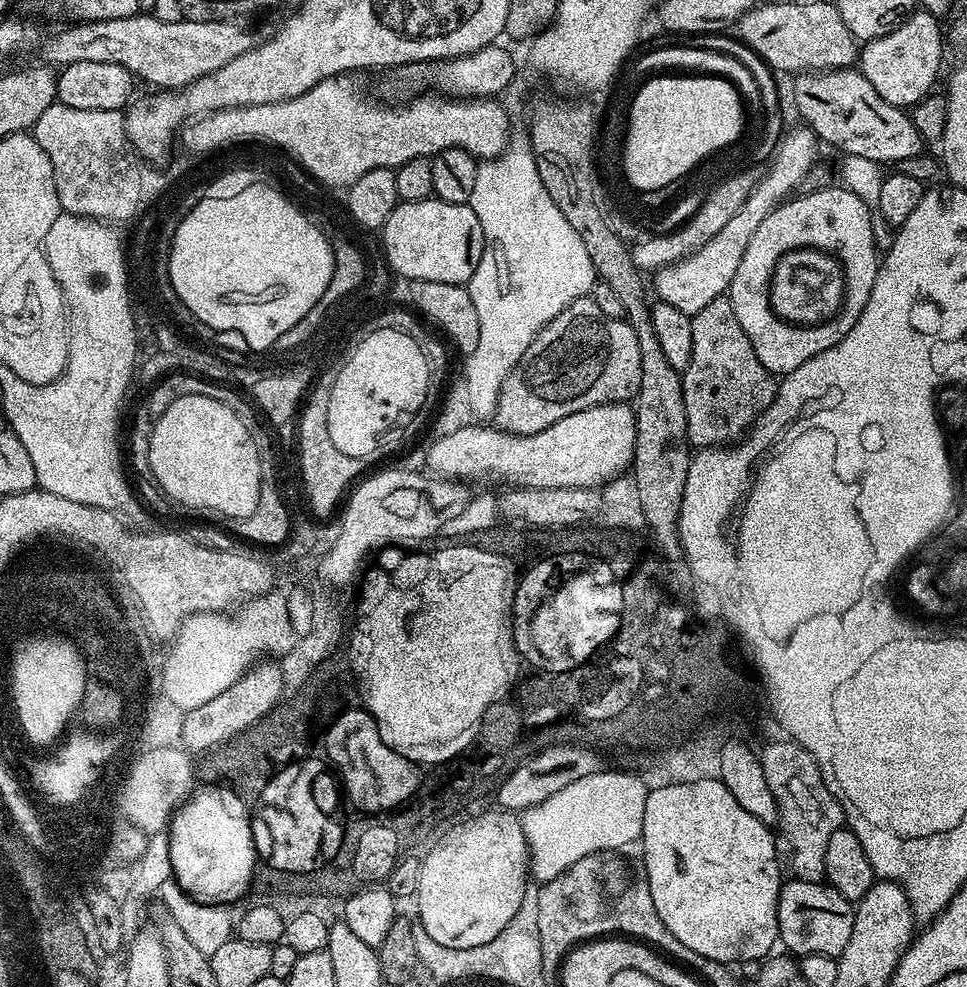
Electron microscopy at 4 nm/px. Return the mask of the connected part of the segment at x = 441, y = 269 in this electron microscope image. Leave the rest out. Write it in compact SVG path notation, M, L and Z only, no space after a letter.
M435 198L418 202L397 203L395 210L382 229L384 252L388 255L386 264L397 276L405 276L405 281L429 280L430 282L450 282L467 285L484 253L484 235L478 222L478 214L468 204L451 204Z

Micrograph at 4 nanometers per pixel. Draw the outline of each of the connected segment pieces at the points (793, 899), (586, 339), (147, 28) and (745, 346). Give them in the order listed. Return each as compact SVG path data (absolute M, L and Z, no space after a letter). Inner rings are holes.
M795 878L789 881L781 887L778 902L779 943L785 944L789 948L785 949L797 957L810 954L839 957L840 952L846 950L846 942L850 942L850 930L854 930L853 901L842 898L838 890L824 882L815 884Z
M581 298L567 304L562 311L556 315L547 326L538 333L534 338L534 342L530 342L530 346L526 346L526 354L522 354L522 358L510 370L510 374L506 378L506 382L502 382L502 390L498 398L498 406L494 413L495 427L502 432L513 432L516 436L529 436L530 434L538 434L542 430L546 430L546 426L554 426L554 422L558 422L562 418L566 418L575 412L581 412L587 408L593 408L599 404L623 404L631 401L642 382L642 354L638 350L638 338L636 331L628 324L628 321L615 320L606 314L602 314L602 310L598 310L598 306L590 298Z
M137 14L132 17L114 18L113 21L90 21L88 23L72 22L68 24L70 25L69 28L64 28L61 32L54 33L44 45L42 45L43 43L39 45L39 48L41 47L40 56L44 59L41 61L48 66L63 66L66 64L73 64L74 62L114 62L118 66L126 66L126 70L130 70L133 77L140 79L141 76L146 83L156 84L152 86L155 86L157 89L178 90L187 84L192 84L198 78L209 76L212 72L217 72L217 70L219 70L222 66L226 66L226 62L230 62L234 58L238 58L242 54L246 54L249 50L251 50L251 48L256 47L258 37L256 37L250 29L243 28L240 24L243 23L237 22L236 20L223 20L222 22L190 22L189 20L181 19L178 22L162 22L152 14Z
M727 295L714 298L714 302L702 306L702 310L695 312L690 319L694 346L690 350L690 362L682 374L688 443L696 450L728 446L739 441L768 409L770 402L774 402L778 380L766 370L766 366L762 366L762 362L758 362L758 354L754 354L754 346L750 346L750 338L746 338L746 330L742 330L738 314L734 314L734 306Z

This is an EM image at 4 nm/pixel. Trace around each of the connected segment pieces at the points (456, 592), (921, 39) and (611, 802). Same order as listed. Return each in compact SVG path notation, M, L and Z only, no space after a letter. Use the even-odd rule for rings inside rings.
M456 549L455 551L439 551L430 554L429 557L418 557L405 555L404 561L393 570L392 573L388 572L369 572L365 571L362 576L362 587L359 589L358 602L360 604L360 623L359 628L356 628L355 640L352 641L352 659L355 661L357 672L360 672L360 681L363 683L364 693L367 695L368 704L371 705L372 711L376 712L376 716L380 717L381 725L385 727L385 732L390 738L392 745L400 748L400 752L405 752L408 756L416 757L418 760L442 760L446 756L452 756L455 751L460 751L460 748L467 744L468 739L472 736L474 722L480 717L480 713L484 712L484 707L488 705L488 700L495 699L505 692L505 690L512 686L512 678L518 678L522 673L522 657L520 653L513 654L512 646L514 641L509 639L509 633L512 631L512 620L509 615L510 611L510 598L513 598L512 591L512 567L510 566L510 558L499 556L498 554L488 554L485 551L474 552L471 549Z
M916 10L905 16L903 22L899 24L898 27L896 27L894 30L890 30L890 34L886 34L882 38L874 38L873 40L869 40L863 45L863 47L859 49L858 71L864 75L866 82L870 82L870 86L874 86L874 90L878 90L878 94L882 97L882 99L884 99L886 102L890 102L896 108L902 108L905 110L911 109L913 104L917 104L918 101L923 100L925 96L929 95L929 93L935 89L932 87L934 87L936 84L936 75L939 74L940 63L942 63L944 60L944 40L946 44L946 36L943 36L943 34L940 33L940 23L941 21L931 13L925 10Z
M597 776L581 780L560 796L546 801L528 816L528 836L531 836L530 872L537 881L558 878L578 858L591 852L624 850L627 844L640 840L640 831L646 810L644 788L628 779ZM537 876L537 877L536 877Z

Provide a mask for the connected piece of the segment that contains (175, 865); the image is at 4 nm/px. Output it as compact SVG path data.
M227 786L215 788L213 792L206 792L197 796L196 800L188 797L172 814L168 836L168 860L172 863L171 875L180 884L183 893L200 902L210 905L231 905L231 900L236 900L248 888L253 874L257 871L258 861L254 842L250 838L248 828L248 811L237 795L232 794Z

